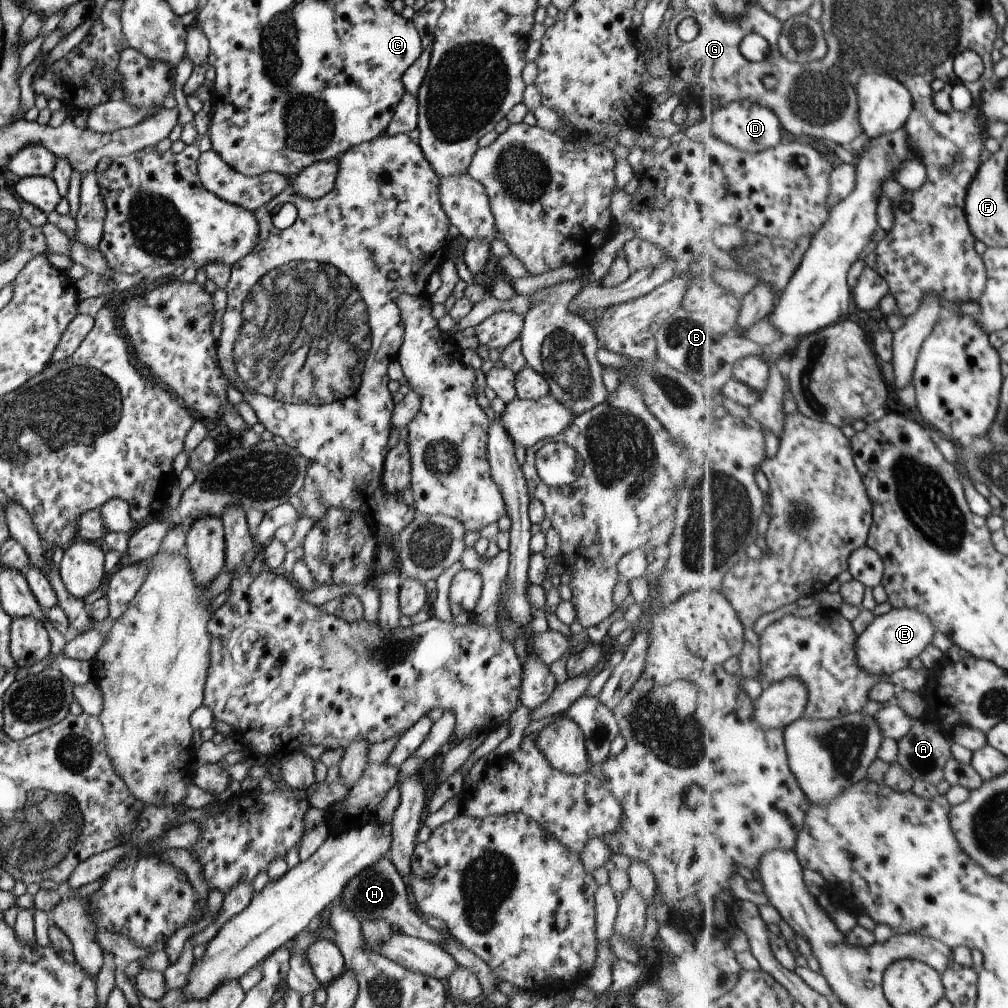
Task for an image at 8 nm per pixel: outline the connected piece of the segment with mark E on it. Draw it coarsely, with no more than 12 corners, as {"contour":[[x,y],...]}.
{"contour":[[891,608],[859,635],[859,666],[875,676],[910,666],[934,621]]}

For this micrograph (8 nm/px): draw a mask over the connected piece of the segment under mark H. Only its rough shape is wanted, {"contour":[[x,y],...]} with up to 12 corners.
{"contour":[[383,856],[355,874],[339,900],[359,922],[443,944]]}

